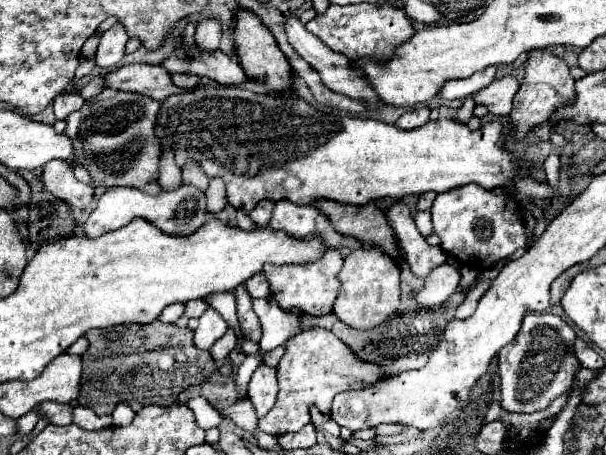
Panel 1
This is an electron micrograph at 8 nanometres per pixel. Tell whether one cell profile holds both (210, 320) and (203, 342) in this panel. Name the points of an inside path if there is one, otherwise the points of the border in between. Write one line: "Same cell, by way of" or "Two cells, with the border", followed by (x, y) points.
Same cell, by way of (207, 331)

